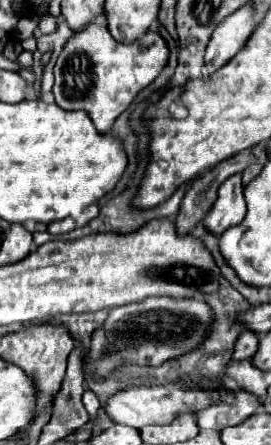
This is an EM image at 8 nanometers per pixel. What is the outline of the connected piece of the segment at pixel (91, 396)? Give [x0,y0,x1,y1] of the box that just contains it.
[83,390,101,420]

